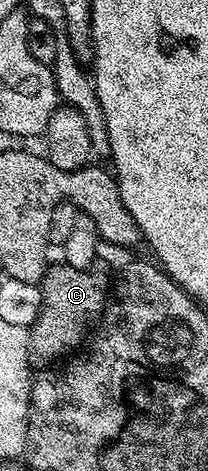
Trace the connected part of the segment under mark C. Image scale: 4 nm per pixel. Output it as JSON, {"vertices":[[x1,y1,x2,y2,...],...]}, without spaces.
{"vertices":[[63,262,57,264,57,268,56,265,49,267,44,273,38,305,40,313,36,316,36,325,31,325,30,328,31,355,52,360,48,362,56,362,67,357,85,343,83,332,88,327,89,331,99,321,104,306,110,299,110,276,108,280,103,267,71,268]]}

